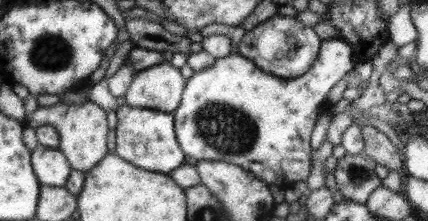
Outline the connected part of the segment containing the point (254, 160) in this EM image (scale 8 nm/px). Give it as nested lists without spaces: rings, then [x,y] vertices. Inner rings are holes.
[[[337,38],[323,40],[317,60],[314,61],[314,64],[308,69],[308,72],[305,72],[302,76],[291,79],[274,76],[272,73],[258,68],[258,66],[252,62],[252,59],[237,55],[236,53],[225,56],[224,58],[217,58],[212,66],[204,70],[194,71],[193,75],[188,79],[188,92],[184,92],[184,104],[179,104],[180,108],[176,109],[176,112],[172,114],[172,116],[175,117],[175,132],[178,134],[179,143],[188,156],[192,156],[192,158],[196,158],[198,161],[224,161],[240,165],[242,168],[247,169],[248,172],[255,173],[255,175],[267,185],[276,184],[279,187],[288,187],[295,182],[300,182],[300,180],[305,181],[312,168],[311,154],[313,148],[311,147],[311,134],[319,114],[325,107],[324,102],[326,97],[331,91],[331,88],[354,69],[356,62],[358,62],[358,60],[352,54],[352,46],[348,45],[346,41]]]

